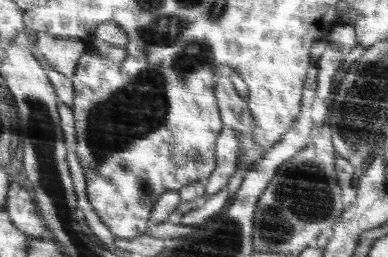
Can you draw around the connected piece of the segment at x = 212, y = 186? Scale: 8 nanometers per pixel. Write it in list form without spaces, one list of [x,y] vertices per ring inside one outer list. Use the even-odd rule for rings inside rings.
[[[227,126],[222,134],[218,137],[218,150],[216,151],[216,158],[218,159],[218,166],[215,167],[213,173],[204,181],[206,188],[204,197],[209,199],[213,194],[221,191],[224,187],[228,189],[229,204],[235,200],[237,190],[241,187],[244,176],[248,173],[248,170],[239,170],[238,157],[239,157],[239,138],[238,132],[235,132],[233,128]]]

